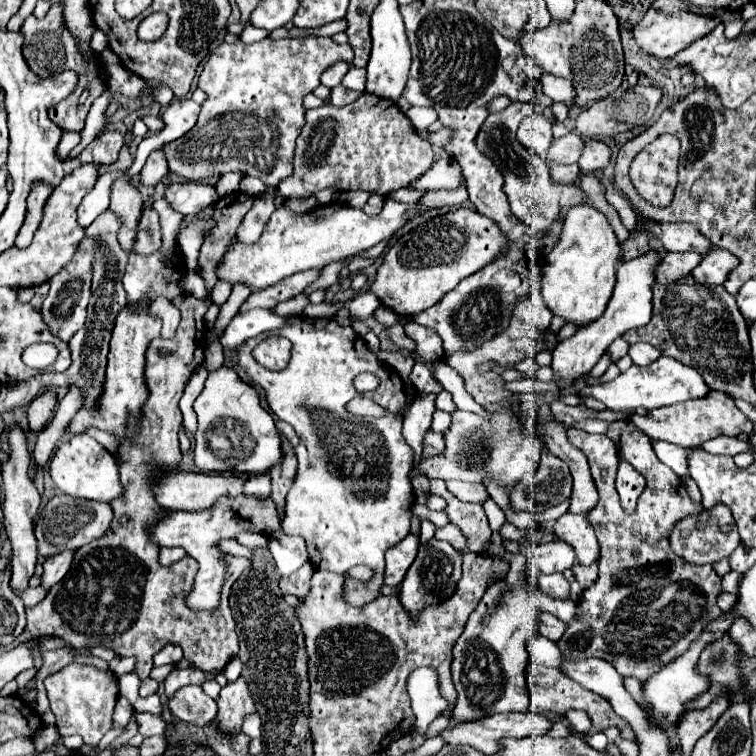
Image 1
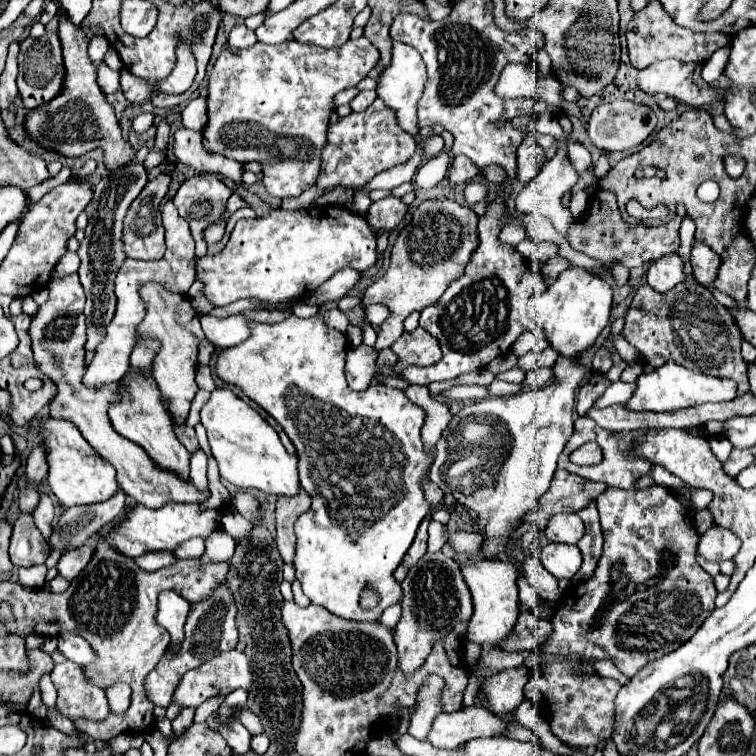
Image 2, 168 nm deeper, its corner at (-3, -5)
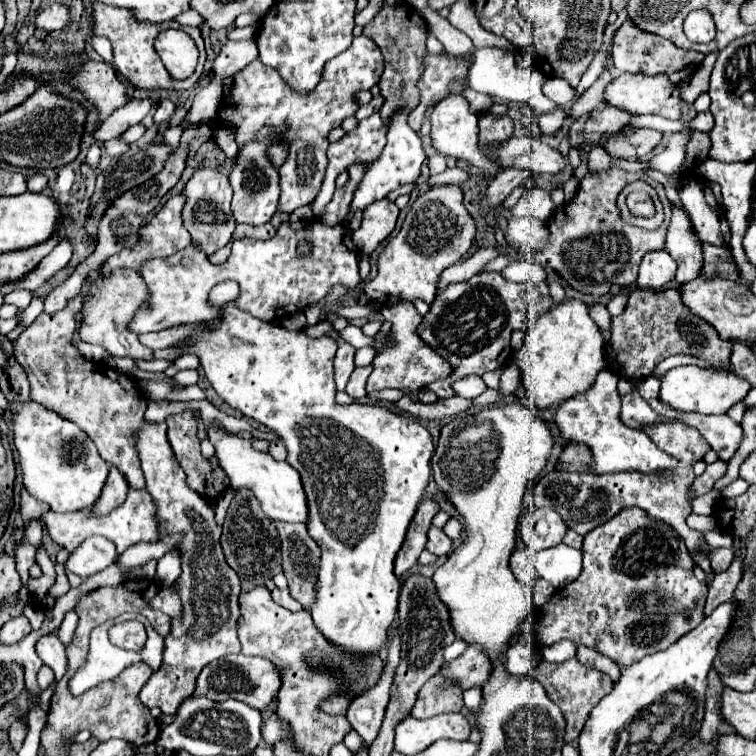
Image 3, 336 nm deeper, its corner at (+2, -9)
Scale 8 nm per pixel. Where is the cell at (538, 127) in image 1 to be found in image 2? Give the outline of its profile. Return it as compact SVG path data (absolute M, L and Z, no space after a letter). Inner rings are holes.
M527 136L517 148L517 180L529 182L535 178L545 164L545 150L535 142L533 136Z

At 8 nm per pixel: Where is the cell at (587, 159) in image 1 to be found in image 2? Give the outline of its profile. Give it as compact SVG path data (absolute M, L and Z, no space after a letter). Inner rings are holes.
M569 142L569 160L573 160L573 166L577 172L585 172L593 168L589 150L579 142Z

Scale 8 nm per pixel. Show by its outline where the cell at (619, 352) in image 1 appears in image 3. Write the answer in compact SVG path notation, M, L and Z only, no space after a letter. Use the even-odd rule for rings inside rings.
M626 288L620 292L620 294L616 294L610 302L608 302L608 312L612 314L612 316L616 316L616 314L620 314L622 310L624 310L624 306L626 306L626 300L628 300L628 292L626 292Z

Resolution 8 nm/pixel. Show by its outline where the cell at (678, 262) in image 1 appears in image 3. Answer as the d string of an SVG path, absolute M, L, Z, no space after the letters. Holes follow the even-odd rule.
M656 250L644 254L640 262L640 274L638 274L638 286L658 290L676 276L676 262L666 250Z

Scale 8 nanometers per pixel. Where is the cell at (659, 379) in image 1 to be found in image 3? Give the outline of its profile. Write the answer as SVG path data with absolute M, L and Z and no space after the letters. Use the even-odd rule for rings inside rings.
M678 366L662 376L660 400L668 402L680 412L700 412L700 414L726 414L734 404L742 402L752 386L746 378L738 376L734 370L714 370L698 366Z

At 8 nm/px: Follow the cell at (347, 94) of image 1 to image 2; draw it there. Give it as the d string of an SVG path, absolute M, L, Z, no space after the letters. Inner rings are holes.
M363 90L363 92L359 92L359 94L351 100L349 106L351 106L353 112L363 112L363 110L375 100L375 96L377 96L375 90Z

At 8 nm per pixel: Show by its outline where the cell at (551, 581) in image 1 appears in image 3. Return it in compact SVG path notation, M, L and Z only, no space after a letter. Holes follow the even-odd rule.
M520 548L520 550L514 550L512 556L510 556L510 568L514 572L514 576L526 584L526 582L532 582L538 578L536 570L534 570L534 552L528 550L528 548Z

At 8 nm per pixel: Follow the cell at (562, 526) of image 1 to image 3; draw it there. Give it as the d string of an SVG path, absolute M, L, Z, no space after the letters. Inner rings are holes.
M534 508L526 510L520 516L518 534L528 548L544 550L562 542L566 534L566 524L552 508Z

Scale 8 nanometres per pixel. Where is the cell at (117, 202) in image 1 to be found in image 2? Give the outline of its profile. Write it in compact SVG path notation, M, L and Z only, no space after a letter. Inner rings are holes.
M59 12L59 38L63 44L65 54L65 90L45 106L39 106L37 110L31 110L25 120L25 128L33 140L37 140L41 146L59 152L61 156L69 154L87 154L91 148L101 146L105 150L105 170L115 172L135 160L137 150L123 140L119 122L115 118L113 106L105 100L105 94L97 86L97 64L89 58L89 36L75 26L69 16L63 16L65 12Z

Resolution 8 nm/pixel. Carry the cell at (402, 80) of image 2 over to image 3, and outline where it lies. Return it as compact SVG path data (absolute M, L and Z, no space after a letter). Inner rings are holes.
M404 112L396 114L396 116L390 120L390 124L388 124L388 134L386 134L388 142L386 142L386 146L384 146L380 158L378 158L374 164L370 164L370 168L366 170L366 174L364 174L364 178L362 178L362 182L360 182L360 186L356 188L356 194L354 194L354 200L352 200L352 210L354 210L354 208L364 210L364 208L370 206L372 202L386 198L386 194L388 194L390 190L396 190L398 186L404 186L404 184L408 184L408 182L414 182L414 180L420 176L422 162L426 160L426 152L424 152L424 148L422 148L420 136L408 126L406 120L408 120L408 116L406 116Z

